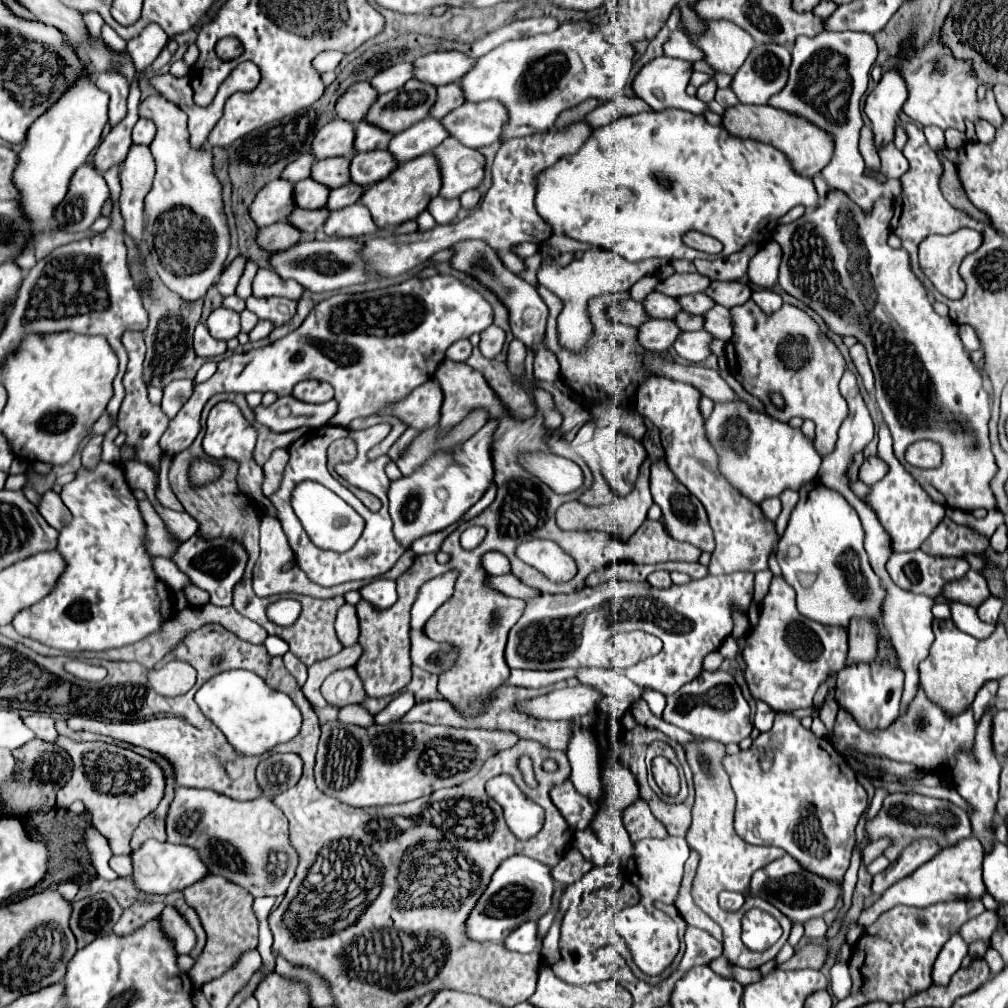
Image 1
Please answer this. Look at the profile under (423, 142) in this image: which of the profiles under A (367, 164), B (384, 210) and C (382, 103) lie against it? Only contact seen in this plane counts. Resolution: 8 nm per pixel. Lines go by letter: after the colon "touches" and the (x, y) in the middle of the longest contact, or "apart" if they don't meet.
A: touches (392, 156)
B: touches (414, 158)
C: touches (410, 126)

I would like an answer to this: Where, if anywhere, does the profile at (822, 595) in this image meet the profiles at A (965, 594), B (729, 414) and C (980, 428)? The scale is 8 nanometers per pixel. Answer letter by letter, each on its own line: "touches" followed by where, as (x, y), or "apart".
A: apart
B: touches (807, 483)
C: apart

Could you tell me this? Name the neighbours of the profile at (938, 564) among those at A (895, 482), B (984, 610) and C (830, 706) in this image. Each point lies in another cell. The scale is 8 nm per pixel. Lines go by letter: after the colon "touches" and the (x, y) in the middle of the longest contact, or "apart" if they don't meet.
A: touches (906, 551)
B: apart
C: apart

